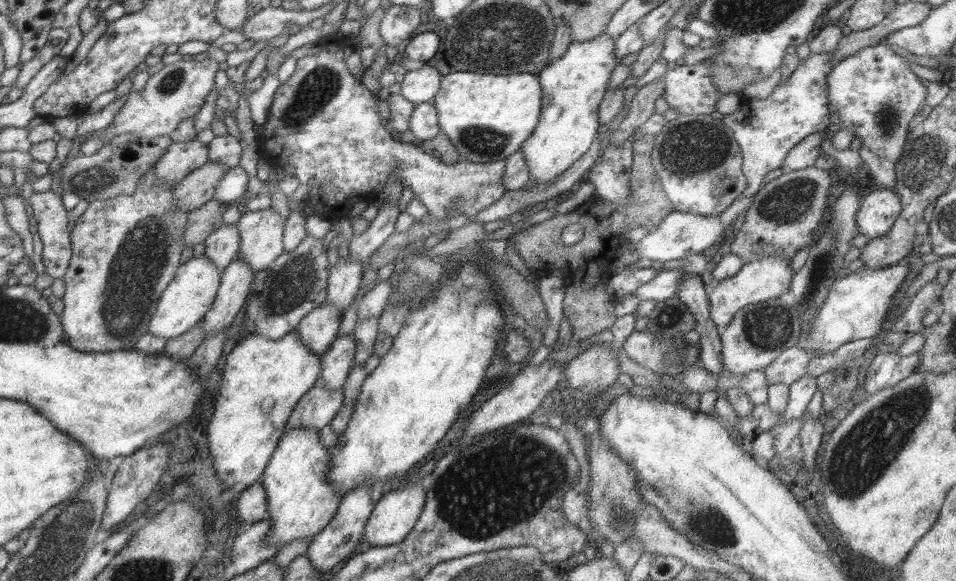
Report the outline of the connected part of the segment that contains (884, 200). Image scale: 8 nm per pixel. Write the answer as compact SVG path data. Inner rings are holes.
M878 188L869 192L855 214L858 233L868 239L883 236L893 226L900 210L901 201L891 189Z

